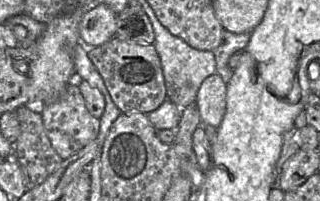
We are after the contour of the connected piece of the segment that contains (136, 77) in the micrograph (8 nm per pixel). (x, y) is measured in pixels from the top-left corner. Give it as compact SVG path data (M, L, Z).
M113 37L102 45L88 48L87 56L122 113L147 115L167 99L161 61L154 44L137 44Z

